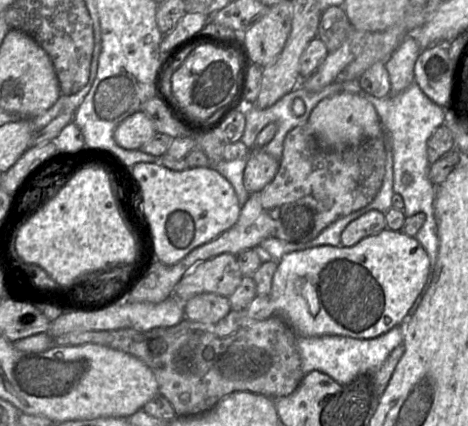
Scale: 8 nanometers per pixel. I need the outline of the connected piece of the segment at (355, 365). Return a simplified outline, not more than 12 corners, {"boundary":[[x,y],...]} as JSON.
{"boundary":[[400,324],[372,339],[298,337],[302,370],[346,385],[403,344]]}

